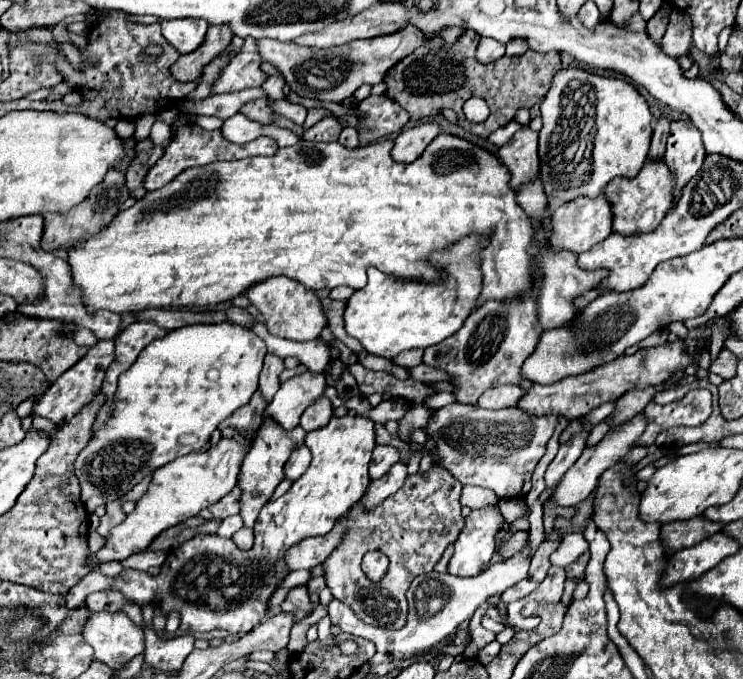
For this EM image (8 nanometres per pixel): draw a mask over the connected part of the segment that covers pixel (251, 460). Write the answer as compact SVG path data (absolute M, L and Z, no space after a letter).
M268 419L262 425L262 429L256 433L256 439L252 443L252 449L246 453L244 463L242 463L242 469L240 469L240 477L238 477L238 487L242 489L240 517L244 519L244 525L246 527L254 527L254 521L256 521L262 505L270 501L274 489L284 479L284 463L288 461L290 451L294 449L294 445L302 445L304 443L304 437L306 437L306 431L302 427L296 427L292 431L284 431L272 419Z

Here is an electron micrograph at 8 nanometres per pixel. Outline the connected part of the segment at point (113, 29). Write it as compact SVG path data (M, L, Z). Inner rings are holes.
M110 11L110 17L88 33L88 47L82 53L82 59L96 59L100 61L98 67L90 69L88 65L84 65L82 71L76 71L70 67L64 55L60 57L62 61L58 69L62 71L64 81L70 85L70 89L80 91L84 97L84 105L76 107L82 115L94 119L112 119L112 117L134 119L146 113L158 113L168 103L180 103L196 87L196 83L180 83L170 75L168 69L172 63L176 63L180 53L162 37L160 23L140 25L126 21L126 17L128 15L124 13ZM152 43L164 49L162 57L158 59L144 57L142 51Z

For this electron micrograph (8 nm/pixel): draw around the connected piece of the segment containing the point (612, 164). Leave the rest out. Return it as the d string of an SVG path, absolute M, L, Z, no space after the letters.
M566 67L560 69L552 83L550 91L546 93L544 101L540 103L542 113L542 131L540 131L540 175L546 195L550 195L552 201L570 203L576 197L598 197L604 187L614 177L636 177L642 165L646 163L650 139L652 139L652 113L648 109L648 103L644 97L624 79L612 79L588 73L578 67Z

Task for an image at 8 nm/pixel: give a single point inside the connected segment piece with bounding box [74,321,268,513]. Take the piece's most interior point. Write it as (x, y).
(181, 387)

